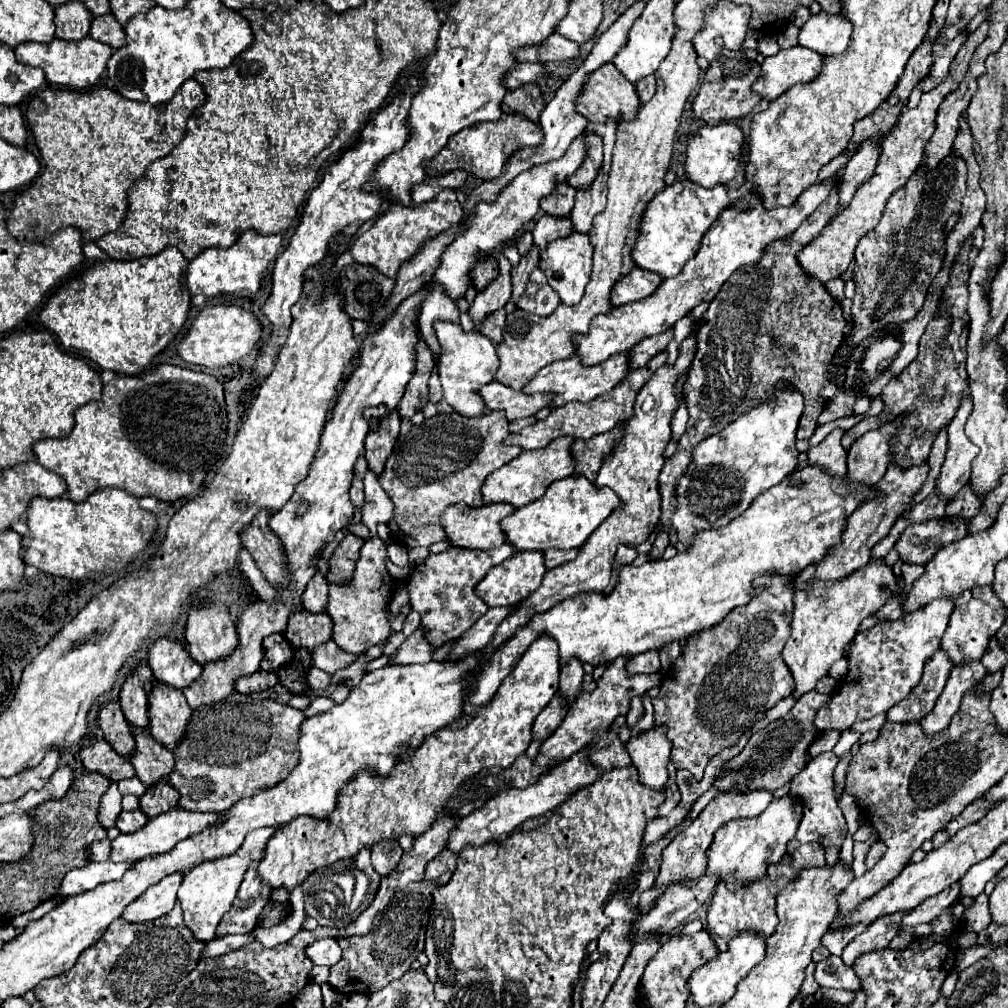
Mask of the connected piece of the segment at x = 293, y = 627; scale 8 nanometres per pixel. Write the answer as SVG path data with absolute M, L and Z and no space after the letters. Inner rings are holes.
M327 612L313 614L309 618L289 618L285 638L291 642L293 648L307 648L313 650L319 644L325 644L333 636L333 622Z

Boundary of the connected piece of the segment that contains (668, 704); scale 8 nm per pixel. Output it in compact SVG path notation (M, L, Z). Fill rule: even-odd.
M761 576L755 584L767 588L743 608L735 608L735 612L729 612L729 616L715 628L697 632L687 640L687 644L681 650L681 656L663 676L659 696L653 700L655 724L667 726L667 736L673 742L673 766L689 770L695 776L695 780L703 778L703 770L713 756L717 756L723 748L735 746L739 738L747 730L751 730L751 726L765 718L767 710L771 710L781 698L791 696L795 688L793 676L781 658L781 650L789 638L789 624L795 606L789 578Z

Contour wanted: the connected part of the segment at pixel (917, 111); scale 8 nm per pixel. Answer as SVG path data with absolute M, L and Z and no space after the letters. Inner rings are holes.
M985 20L975 32L969 34L967 42L961 46L961 50L957 52L955 60L951 62L947 80L945 80L941 86L933 88L931 92L925 92L917 108L905 110L905 112L899 114L899 120L897 120L895 128L891 130L891 138L893 138L893 140L887 140L887 138L883 140L883 154L881 154L881 158L879 158L875 176L873 176L869 182L865 182L863 186L859 186L857 192L855 192L855 196L853 196L853 200L851 200L851 204L849 204L839 216L835 216L835 218L819 232L819 236L817 236L811 244L807 244L807 246L799 252L799 256L797 256L797 258L799 258L799 264L801 264L811 276L815 276L817 280L821 280L821 282L825 284L827 280L839 278L839 276L849 268L849 264L851 264L851 260L853 260L853 252L855 252L857 242L859 242L869 230L873 230L873 228L879 224L881 214L883 214L883 210L885 210L885 204L887 204L889 196L891 196L895 190L903 188L903 184L907 184L907 180L913 176L913 172L921 166L921 162L923 162L923 148L927 146L927 140L929 140L929 138L933 136L933 132L935 132L935 112L939 110L939 104L943 102L943 96L947 96L947 92L953 92L953 90L961 84L963 76L967 74L967 68L969 68L969 62L971 62L971 56L973 56L975 48L985 40L985 36L987 36L987 32L989 32L989 24L991 24L991 20Z

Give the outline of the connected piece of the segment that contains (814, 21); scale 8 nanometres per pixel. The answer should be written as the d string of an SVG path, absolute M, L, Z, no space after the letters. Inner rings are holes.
M819 12L817 16L811 16L809 22L801 28L799 44L819 54L837 56L843 54L843 50L847 50L849 38L851 38L849 20L843 20L843 16Z

